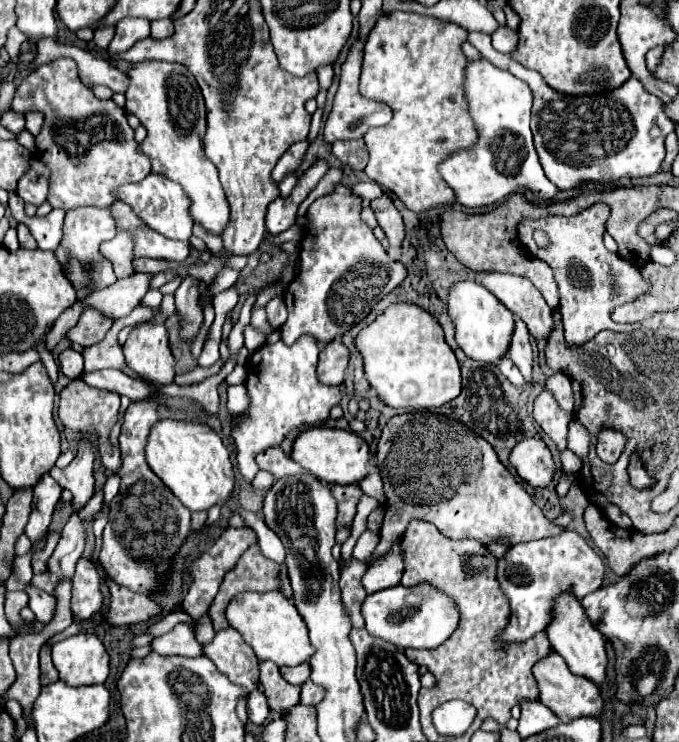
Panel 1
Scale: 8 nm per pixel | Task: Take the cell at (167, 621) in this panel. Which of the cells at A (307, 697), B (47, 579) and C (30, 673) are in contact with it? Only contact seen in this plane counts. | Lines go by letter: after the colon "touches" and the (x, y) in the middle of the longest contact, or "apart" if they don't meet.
A: apart
B: apart
C: apart

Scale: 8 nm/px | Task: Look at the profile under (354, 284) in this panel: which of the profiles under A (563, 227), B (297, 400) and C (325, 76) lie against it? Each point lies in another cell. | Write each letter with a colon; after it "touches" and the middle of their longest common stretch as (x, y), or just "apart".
A: apart
B: touches (299, 337)
C: apart

